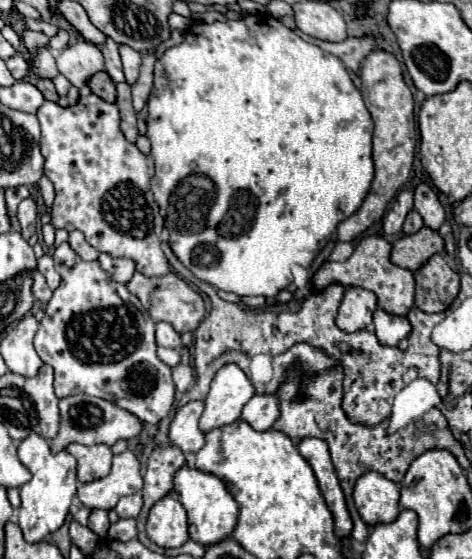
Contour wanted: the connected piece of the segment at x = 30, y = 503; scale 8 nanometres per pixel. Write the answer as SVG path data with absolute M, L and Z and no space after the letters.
M32 433L20 441L18 457L32 473L32 479L20 487L22 505L18 525L24 533L24 539L34 543L42 541L48 533L56 531L64 523L72 499L76 495L76 459L66 451L52 453L48 441L38 433Z

